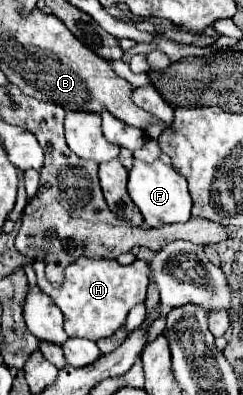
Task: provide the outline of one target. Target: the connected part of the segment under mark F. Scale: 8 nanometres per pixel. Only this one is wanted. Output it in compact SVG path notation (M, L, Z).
M134 160L134 166L132 166L130 178L128 178L128 194L132 196L134 204L140 208L144 222L152 228L190 220L192 200L188 194L186 178L180 172L176 172L172 166L162 164L160 160L154 160L154 162Z

